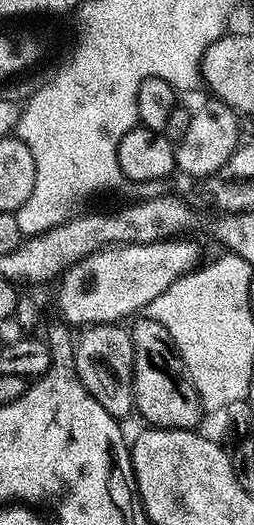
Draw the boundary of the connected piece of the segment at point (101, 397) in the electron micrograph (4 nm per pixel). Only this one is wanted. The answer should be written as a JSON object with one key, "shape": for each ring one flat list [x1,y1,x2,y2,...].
{"shape":[[95,324,85,327,77,335,76,349,72,357,74,357,74,366,78,369,77,377,86,393,91,394,94,402,100,404,100,408,108,412,112,418,125,419,125,414,134,410,134,349,129,329,122,324]]}

